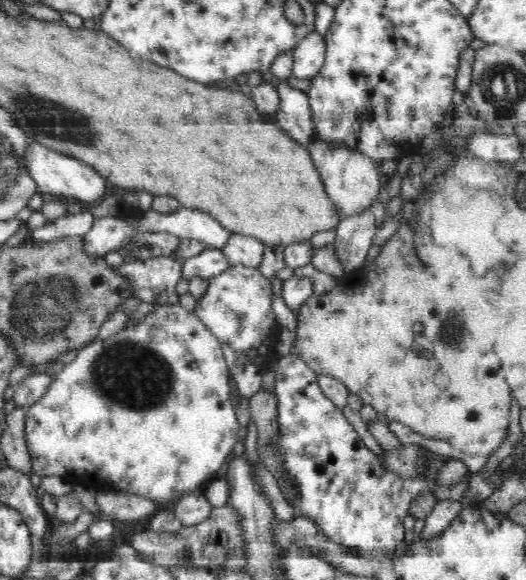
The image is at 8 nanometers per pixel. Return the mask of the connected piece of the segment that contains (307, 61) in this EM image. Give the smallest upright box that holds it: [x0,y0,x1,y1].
[292,30,326,80]

